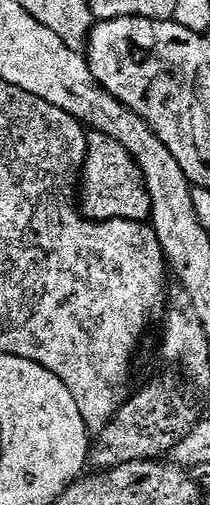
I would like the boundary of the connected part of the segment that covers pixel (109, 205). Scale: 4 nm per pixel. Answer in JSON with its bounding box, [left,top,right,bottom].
[77,129,153,223]

